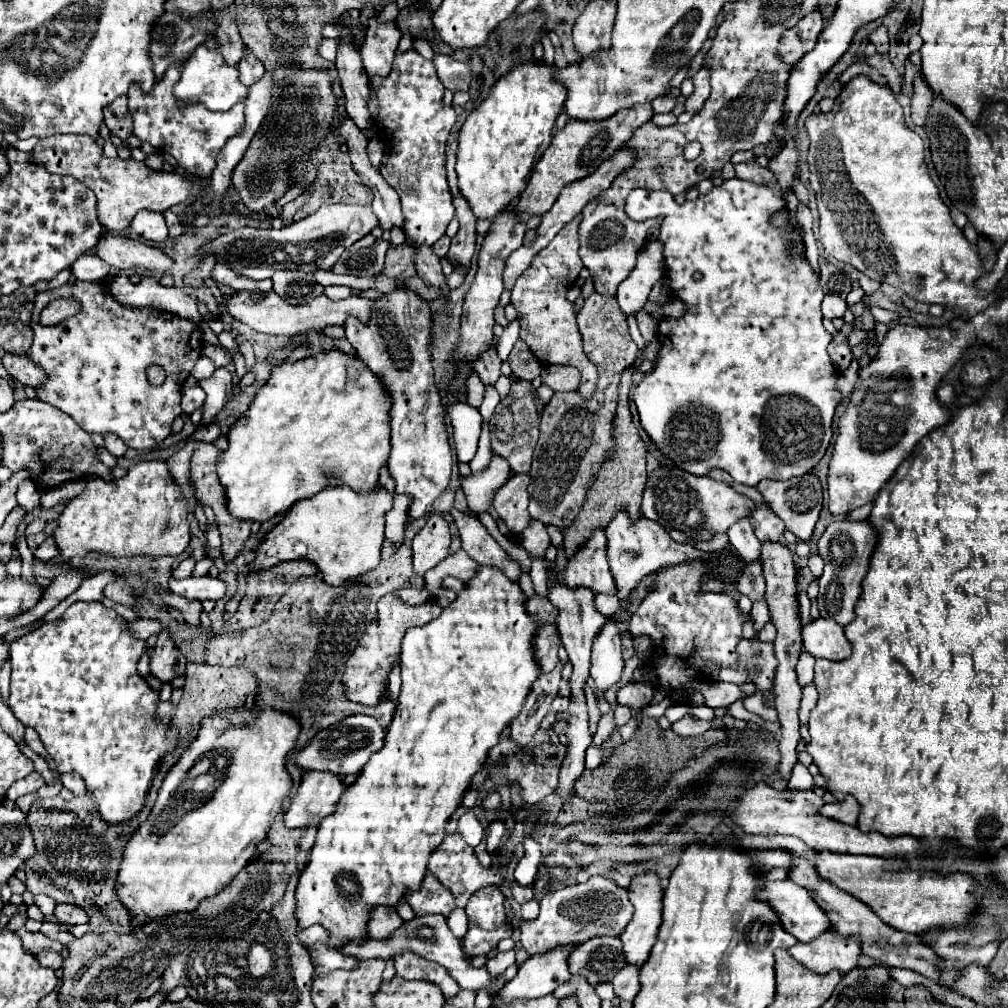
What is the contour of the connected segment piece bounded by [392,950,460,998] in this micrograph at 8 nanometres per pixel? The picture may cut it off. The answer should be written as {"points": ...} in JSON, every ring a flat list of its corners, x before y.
{"points":[[404,950,392,956,392,960,394,960,396,976,400,976,402,980,426,980,426,982,438,984,446,998,456,996,456,992,460,990,458,984,450,980,450,974,446,970,438,968,438,964,430,964,430,960,424,960,422,956,410,950]]}

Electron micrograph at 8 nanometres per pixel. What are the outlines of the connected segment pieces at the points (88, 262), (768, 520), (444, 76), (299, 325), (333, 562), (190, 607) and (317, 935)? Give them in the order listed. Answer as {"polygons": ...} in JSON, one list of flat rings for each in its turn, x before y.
{"polygons":[[[82,254,70,264,70,270,76,280,82,282,94,282,94,280,104,280,110,276,110,264,102,264,94,254]],[[758,506,758,508,754,508,754,512,750,514,748,520,760,542,782,542,782,534,786,528,784,528,782,520,778,520,778,516,774,516,772,510]],[[442,54,434,56,434,66,438,70,438,76,440,76,440,82,444,84,444,88,468,92,470,82,472,82,472,68,470,66,456,62,450,56,442,56]],[[234,292,228,298,228,310,230,314,248,324,250,328,264,332,264,334,272,334,272,336,292,336,292,334,302,334,302,332,322,332,326,326,344,326,346,316,356,316,362,324,368,324,370,320,370,312,374,308,374,300,368,298,360,298,360,296,350,296,346,300,334,302,326,296,318,296,308,304,298,304,292,306,286,300,282,300,276,292]],[[346,486,324,488,312,498,298,500,286,512,286,516,266,534,266,538,256,548,254,562,250,562,250,572,272,568,286,560,308,560,318,568,320,578,330,586,340,586,344,582,356,580,374,570,380,562,380,548,384,542,384,514,390,508,392,508,392,494,388,494,384,488,374,488,372,492,366,494,358,494]],[[162,592,162,600,170,606,182,612,188,626,200,626,200,614,202,614,202,602,198,600,182,600,182,596,170,596,170,592]],[[310,926,310,928,306,928,304,932,296,932,298,934,298,940,304,944,304,946,310,946,310,944,314,944,314,942,318,942,318,940,328,940,328,936,326,936,326,930,322,928,322,926]]]}

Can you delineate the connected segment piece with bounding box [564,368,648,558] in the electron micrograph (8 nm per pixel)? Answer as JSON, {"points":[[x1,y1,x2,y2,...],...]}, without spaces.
{"points":[[628,368,622,374,620,382,620,398,618,398,618,416,614,420,614,438,616,438,616,452,614,456,606,462,606,468,600,472,602,480,590,488,590,500,586,500,582,512,578,514,578,520,564,532,564,550,566,558,572,558,580,546,584,546,594,530,602,530,610,524,610,520,624,510,630,518,630,522,636,522,640,518,640,504,642,504,642,494,646,486,646,442,642,440,638,428,632,424,632,416,628,410,628,392,632,386,632,368]]}

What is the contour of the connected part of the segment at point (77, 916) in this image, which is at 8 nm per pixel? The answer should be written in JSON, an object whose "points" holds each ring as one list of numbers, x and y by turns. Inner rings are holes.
{"points":[[56,904,54,916,62,924,88,924,88,914,72,904]]}

